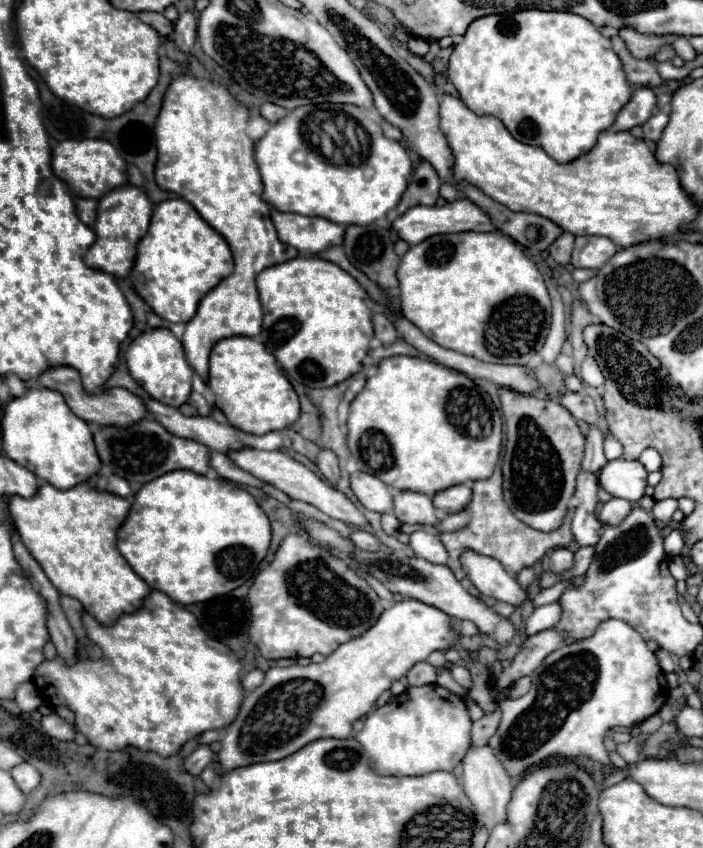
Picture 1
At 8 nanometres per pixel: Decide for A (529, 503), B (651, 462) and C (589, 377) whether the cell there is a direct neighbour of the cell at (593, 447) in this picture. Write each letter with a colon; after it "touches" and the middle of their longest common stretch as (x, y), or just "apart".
A: touches (584, 452)
B: apart
C: apart

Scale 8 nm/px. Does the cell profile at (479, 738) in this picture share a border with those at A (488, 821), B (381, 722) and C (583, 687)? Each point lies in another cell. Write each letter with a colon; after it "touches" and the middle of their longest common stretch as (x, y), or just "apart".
A: touches (478, 747)
B: touches (469, 733)
C: touches (497, 725)

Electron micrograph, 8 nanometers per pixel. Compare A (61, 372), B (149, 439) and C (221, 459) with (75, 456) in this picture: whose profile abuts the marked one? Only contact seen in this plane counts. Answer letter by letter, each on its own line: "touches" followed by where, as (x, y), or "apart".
A: touches (66, 403)
B: touches (95, 447)
C: apart

